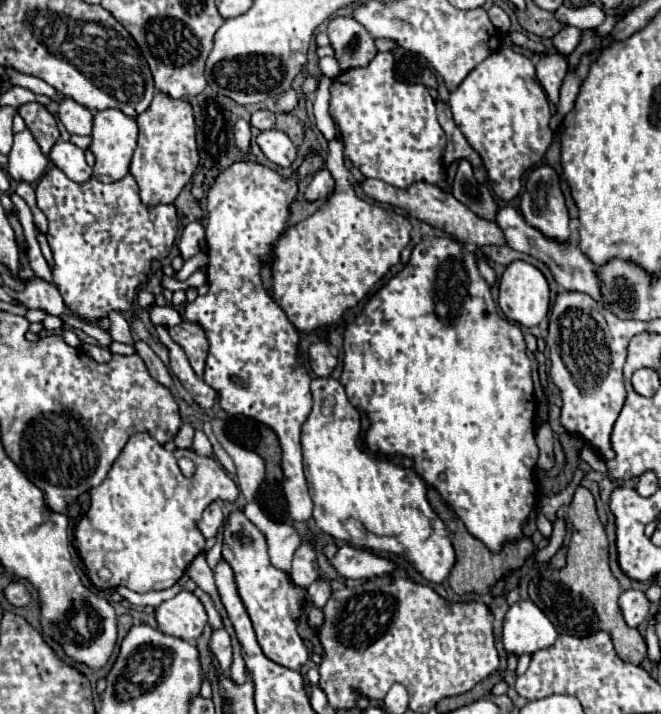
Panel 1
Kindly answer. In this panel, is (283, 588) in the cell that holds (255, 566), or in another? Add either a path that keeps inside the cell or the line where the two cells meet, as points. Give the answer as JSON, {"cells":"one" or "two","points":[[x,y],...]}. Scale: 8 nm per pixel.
{"cells":"one","points":[[251,574],[259,580],[282,577]]}

